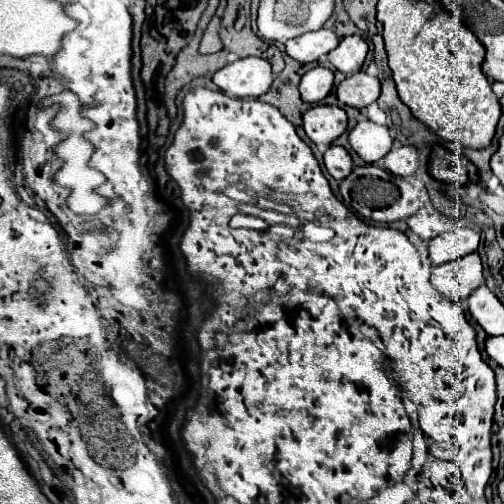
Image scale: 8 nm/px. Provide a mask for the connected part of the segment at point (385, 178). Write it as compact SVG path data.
M363 165L363 167L355 167L341 183L339 183L339 199L351 209L355 211L361 219L365 221L375 221L375 223L391 223L391 221L401 221L411 217L417 207L419 207L419 199L417 199L417 189L407 183L403 177L395 177L389 175L385 169L381 167L373 167L373 165Z

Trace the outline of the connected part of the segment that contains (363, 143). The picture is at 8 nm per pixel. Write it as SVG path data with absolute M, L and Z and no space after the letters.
M359 119L349 133L351 149L365 163L377 163L379 159L383 159L389 153L391 143L393 143L393 137L389 135L389 129L375 125L369 119Z

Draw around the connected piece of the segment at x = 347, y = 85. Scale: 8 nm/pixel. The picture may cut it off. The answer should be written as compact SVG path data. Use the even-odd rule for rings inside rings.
M359 71L359 73L349 75L349 77L345 77L341 81L341 85L337 87L337 99L341 103L345 103L345 105L363 109L369 103L377 101L379 91L381 91L379 79L363 73L363 71Z

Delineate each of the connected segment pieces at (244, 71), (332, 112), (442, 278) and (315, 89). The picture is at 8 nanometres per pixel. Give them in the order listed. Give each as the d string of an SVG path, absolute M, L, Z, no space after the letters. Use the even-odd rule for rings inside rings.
M245 57L225 65L213 75L213 83L229 97L259 97L273 83L271 65L261 57Z
M315 105L305 111L303 129L319 149L327 149L347 129L347 115L337 105Z
M477 253L465 255L453 263L437 265L431 273L431 285L445 297L465 303L473 289L483 285L483 265Z
M315 67L301 77L299 93L303 101L319 103L327 97L331 87L333 87L333 71L325 67Z

